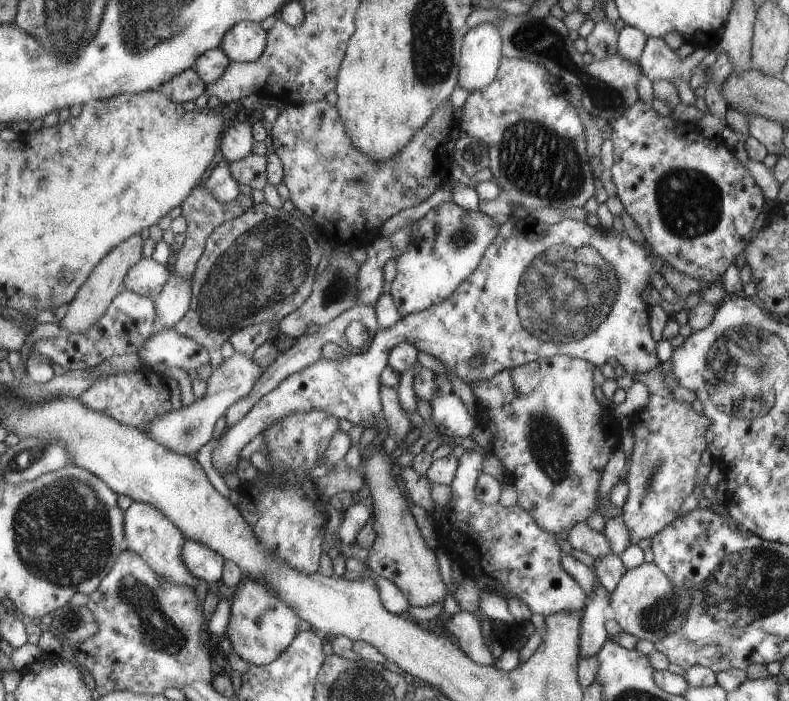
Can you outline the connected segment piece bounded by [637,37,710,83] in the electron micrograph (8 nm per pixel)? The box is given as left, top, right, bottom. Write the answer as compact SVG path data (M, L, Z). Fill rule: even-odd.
M647 37L637 63L651 83L661 79L688 82L697 71L697 64L709 51L707 47L697 46L690 55L682 58L661 37Z

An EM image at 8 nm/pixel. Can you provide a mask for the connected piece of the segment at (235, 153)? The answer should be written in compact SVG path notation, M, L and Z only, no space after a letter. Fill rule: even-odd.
M251 121L228 122L229 128L222 134L220 142L221 154L227 162L238 161L246 157L253 146L254 137L251 130Z

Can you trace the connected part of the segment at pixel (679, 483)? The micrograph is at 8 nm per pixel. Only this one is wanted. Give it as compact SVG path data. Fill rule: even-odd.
M659 364L646 373L634 374L634 379L648 388L649 398L643 410L630 414L633 445L624 478L628 493L620 514L628 528L629 545L635 545L641 538L654 536L662 529L661 526L669 525L669 520L677 516L681 502L695 486L699 456L707 444L705 428L710 424L709 419L703 413L693 412L689 403L673 398Z

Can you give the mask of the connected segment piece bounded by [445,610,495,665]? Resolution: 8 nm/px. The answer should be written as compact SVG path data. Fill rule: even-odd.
M460 610L450 615L445 625L449 634L457 639L458 647L471 659L480 665L493 665L494 658L491 657L489 649L479 633L479 623L470 612Z

